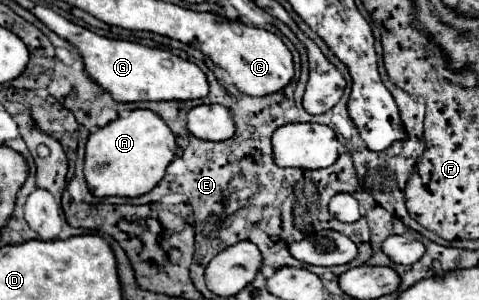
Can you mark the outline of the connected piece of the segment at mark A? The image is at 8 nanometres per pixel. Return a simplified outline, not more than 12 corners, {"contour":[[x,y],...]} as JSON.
{"contour":[[153,110],[89,134],[95,196],[147,194],[175,158]]}

